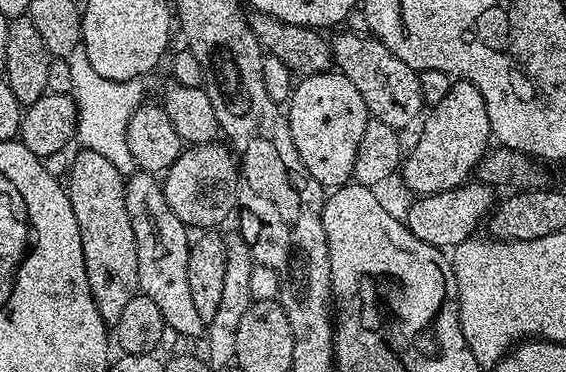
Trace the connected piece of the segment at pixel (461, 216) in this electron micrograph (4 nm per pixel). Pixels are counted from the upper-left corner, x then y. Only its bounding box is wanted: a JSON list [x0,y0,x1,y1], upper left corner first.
[404,181,496,249]

